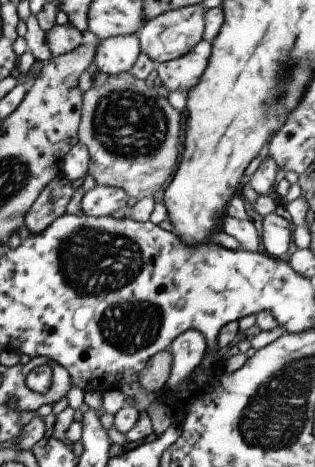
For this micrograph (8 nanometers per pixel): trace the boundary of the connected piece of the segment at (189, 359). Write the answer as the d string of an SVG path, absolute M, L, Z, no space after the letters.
M185 330L169 346L171 352L170 374L166 385L175 390L179 382L190 376L190 372L201 364L206 349L203 334L197 330Z

